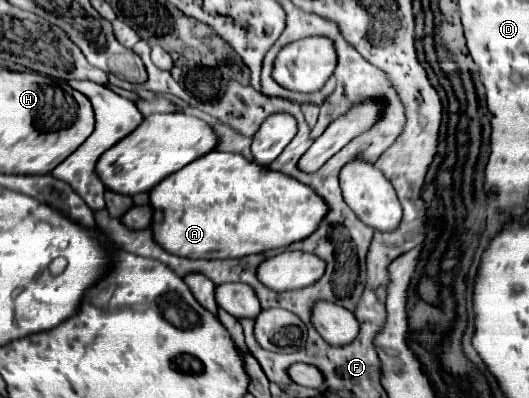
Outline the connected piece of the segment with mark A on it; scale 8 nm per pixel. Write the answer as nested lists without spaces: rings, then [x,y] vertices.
[[[210,151],[178,173],[168,175],[150,191],[152,237],[168,253],[188,259],[236,259],[252,253],[264,253],[276,247],[288,247],[300,237],[308,237],[328,211],[324,201],[306,189],[300,181],[284,177],[284,173],[256,165],[236,153]]]

